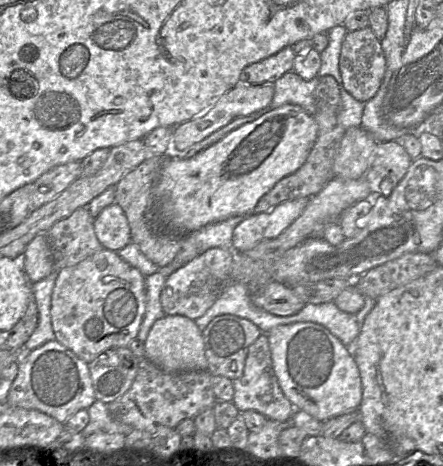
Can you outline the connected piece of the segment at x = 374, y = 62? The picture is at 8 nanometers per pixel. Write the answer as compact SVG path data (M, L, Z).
M369 26L347 32L341 45L339 72L344 89L356 100L366 103L377 93L386 70L386 59L380 41Z

